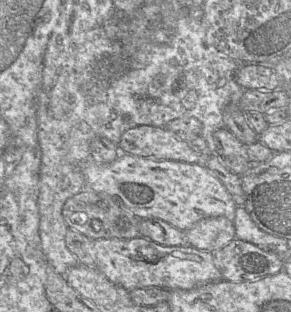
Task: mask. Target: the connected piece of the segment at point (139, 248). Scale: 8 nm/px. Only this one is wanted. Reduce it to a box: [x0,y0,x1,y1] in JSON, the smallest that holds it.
[93,237,223,292]

